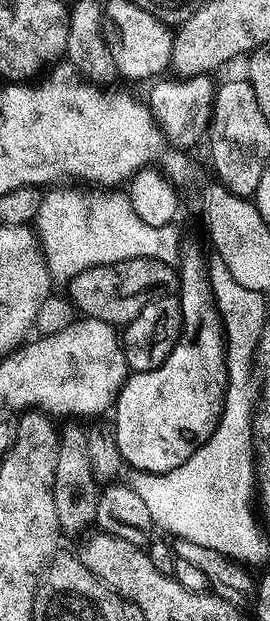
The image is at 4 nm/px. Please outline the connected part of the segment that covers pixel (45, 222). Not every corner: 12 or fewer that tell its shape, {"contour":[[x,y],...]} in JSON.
{"contour":[[49,189],[36,239],[55,283],[96,263],[177,263],[177,225],[125,193]]}

